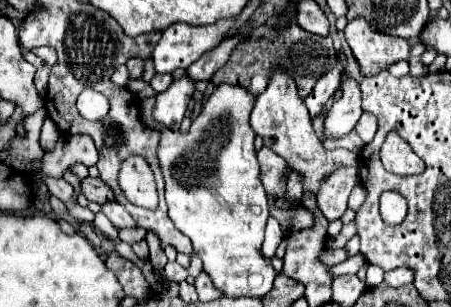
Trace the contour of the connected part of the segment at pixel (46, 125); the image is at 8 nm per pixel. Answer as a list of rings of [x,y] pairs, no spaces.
[[[47,116],[47,118],[45,118],[45,122],[43,122],[43,130],[41,130],[41,140],[39,140],[39,144],[41,144],[41,148],[43,148],[43,152],[45,152],[45,154],[53,150],[53,144],[57,144],[59,136],[61,136],[59,128],[57,128],[57,126],[53,124],[53,120],[51,120],[51,118]]]

